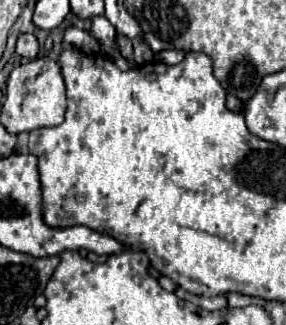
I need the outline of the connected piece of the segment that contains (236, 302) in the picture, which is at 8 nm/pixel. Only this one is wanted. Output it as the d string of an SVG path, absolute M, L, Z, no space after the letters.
M234 292L226 294L226 298L228 298L228 308L244 308L248 304L258 304L258 306L266 304L262 298L250 298L250 296L244 296L244 294L234 294Z

